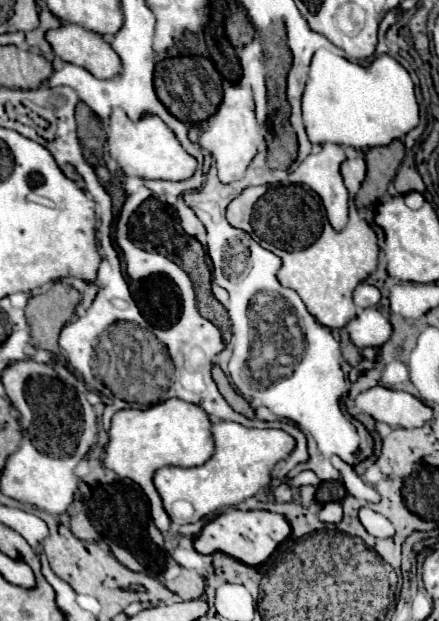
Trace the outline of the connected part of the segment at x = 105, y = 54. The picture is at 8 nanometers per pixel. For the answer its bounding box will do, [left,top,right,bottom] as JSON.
[46,24,120,78]

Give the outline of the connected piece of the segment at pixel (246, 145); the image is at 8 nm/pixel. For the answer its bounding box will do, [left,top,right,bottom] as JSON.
[200,82,262,184]

